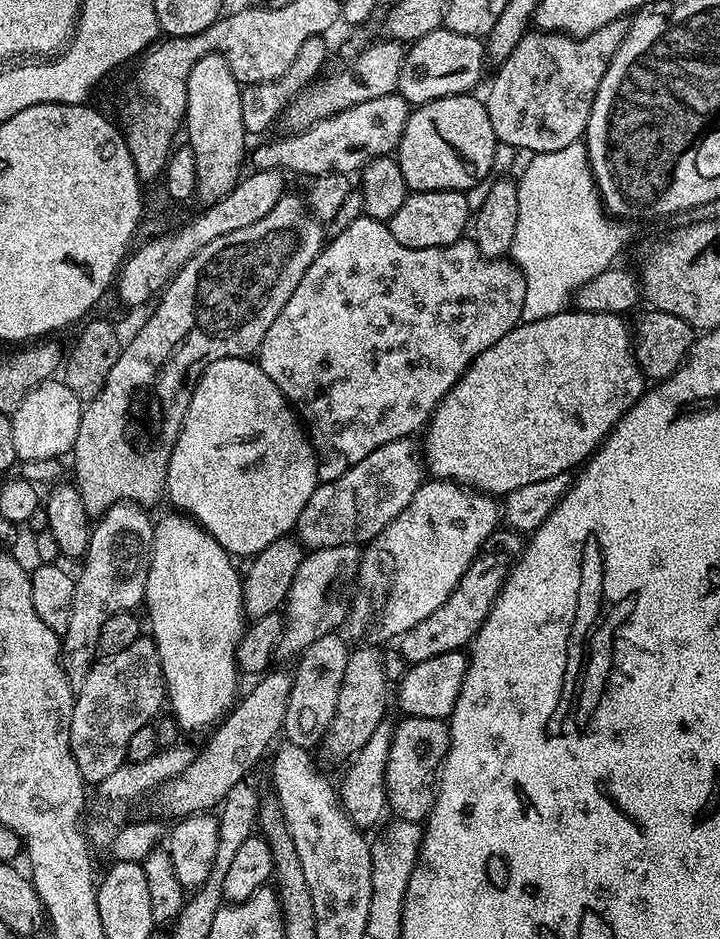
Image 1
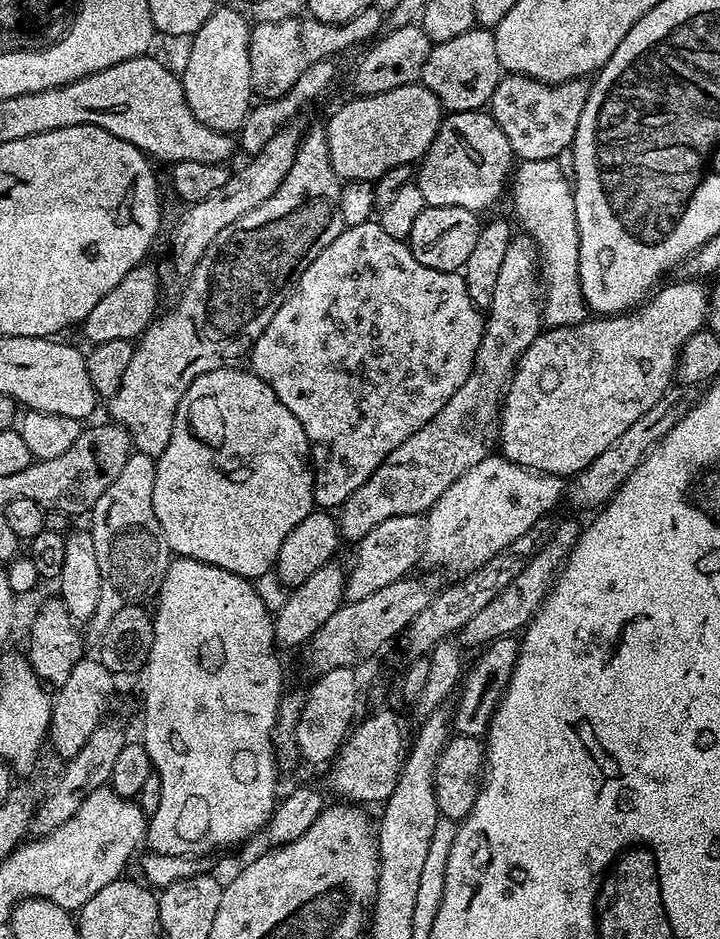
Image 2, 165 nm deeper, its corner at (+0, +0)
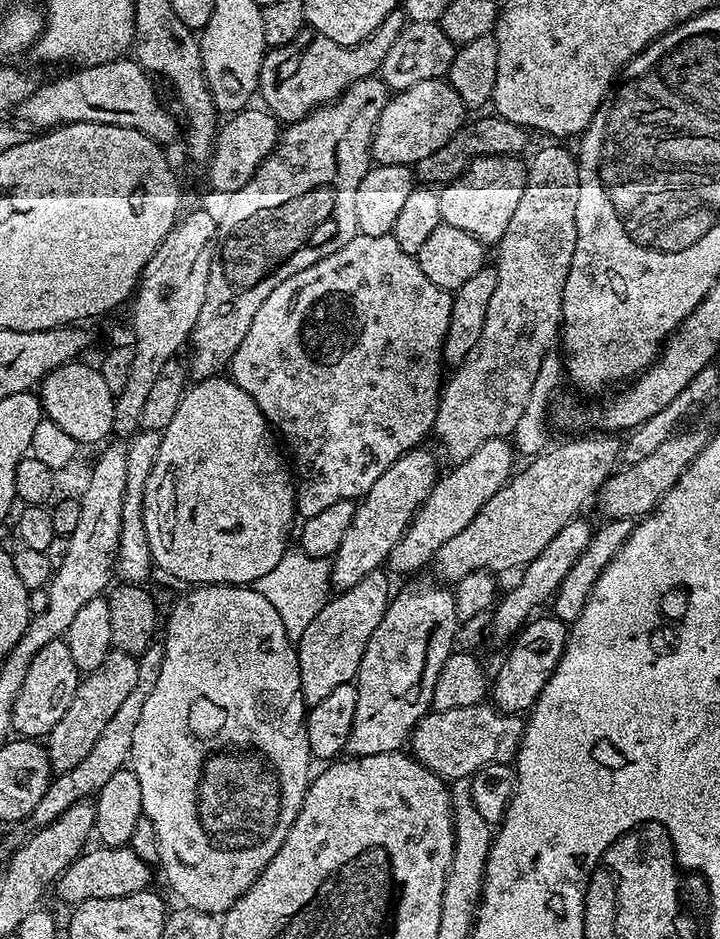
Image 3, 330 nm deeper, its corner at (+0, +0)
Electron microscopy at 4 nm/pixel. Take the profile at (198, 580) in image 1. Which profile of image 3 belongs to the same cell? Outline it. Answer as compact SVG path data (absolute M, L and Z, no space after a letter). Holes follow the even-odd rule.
M201 584L185 592L188 593L173 606L168 616L168 629L162 637L162 670L158 674L158 682L154 682L154 690L150 690L150 698L146 698L146 706L142 706L138 727L134 729L130 767L134 774L138 774L138 782L142 786L144 815L150 818L158 834L159 871L164 871L169 886L184 899L181 901L187 907L199 912L223 914L256 881L258 874L262 874L270 858L278 854L278 846L282 846L290 826L294 826L294 818L298 818L298 810L302 810L310 783L308 763L313 763L314 757L306 734L306 705L300 689L294 641L286 634L286 626L282 626L278 610L274 610L274 606L270 606L270 602L266 602L266 598L262 598L262 594L252 586Z

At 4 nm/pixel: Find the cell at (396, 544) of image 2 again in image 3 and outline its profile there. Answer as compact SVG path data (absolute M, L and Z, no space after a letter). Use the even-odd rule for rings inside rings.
M507 439L491 440L478 446L478 450L470 454L470 458L449 467L449 472L445 476L443 473L437 479L436 485L432 487L430 494L414 514L404 537L396 543L394 550L388 555L387 567L395 573L394 571L416 572L423 564L431 565L436 559L438 550L442 550L443 544L450 542L454 534L466 530L466 526L474 522L474 514L478 514L478 510L482 510L482 506L490 498L494 498L496 491L508 483L514 472L512 463L516 459L517 453Z

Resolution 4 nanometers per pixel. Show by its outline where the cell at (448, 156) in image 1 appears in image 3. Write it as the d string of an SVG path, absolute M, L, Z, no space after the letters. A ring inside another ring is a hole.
M519 155L480 156L456 180L439 189L440 219L474 234L485 245L495 246L500 243L502 234L506 234L506 226L510 226L522 190L526 190L527 177L528 169Z

